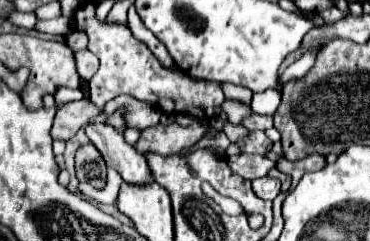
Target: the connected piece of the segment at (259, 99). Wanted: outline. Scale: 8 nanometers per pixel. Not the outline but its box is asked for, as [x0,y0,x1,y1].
[251,89,279,115]

